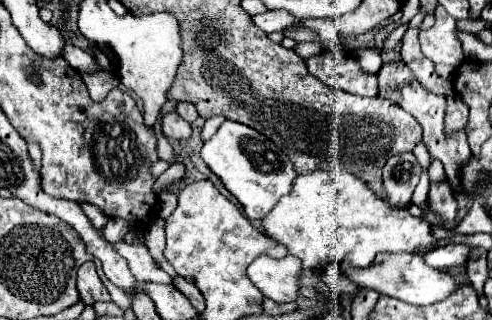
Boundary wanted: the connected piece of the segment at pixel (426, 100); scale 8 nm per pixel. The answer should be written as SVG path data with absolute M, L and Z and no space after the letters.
M401 60L383 64L377 78L379 78L379 96L389 98L391 102L399 104L403 110L407 110L409 114L413 114L419 120L423 130L422 140L427 147L427 152L429 152L431 158L439 159L445 164L445 174L447 174L451 186L459 186L459 178L457 178L459 168L471 158L471 150L469 150L465 132L457 132L457 134L451 134L451 136L445 136L445 132L443 132L445 96L435 96L435 94L429 94L427 90L423 90L423 86L415 80L411 70L407 70Z

